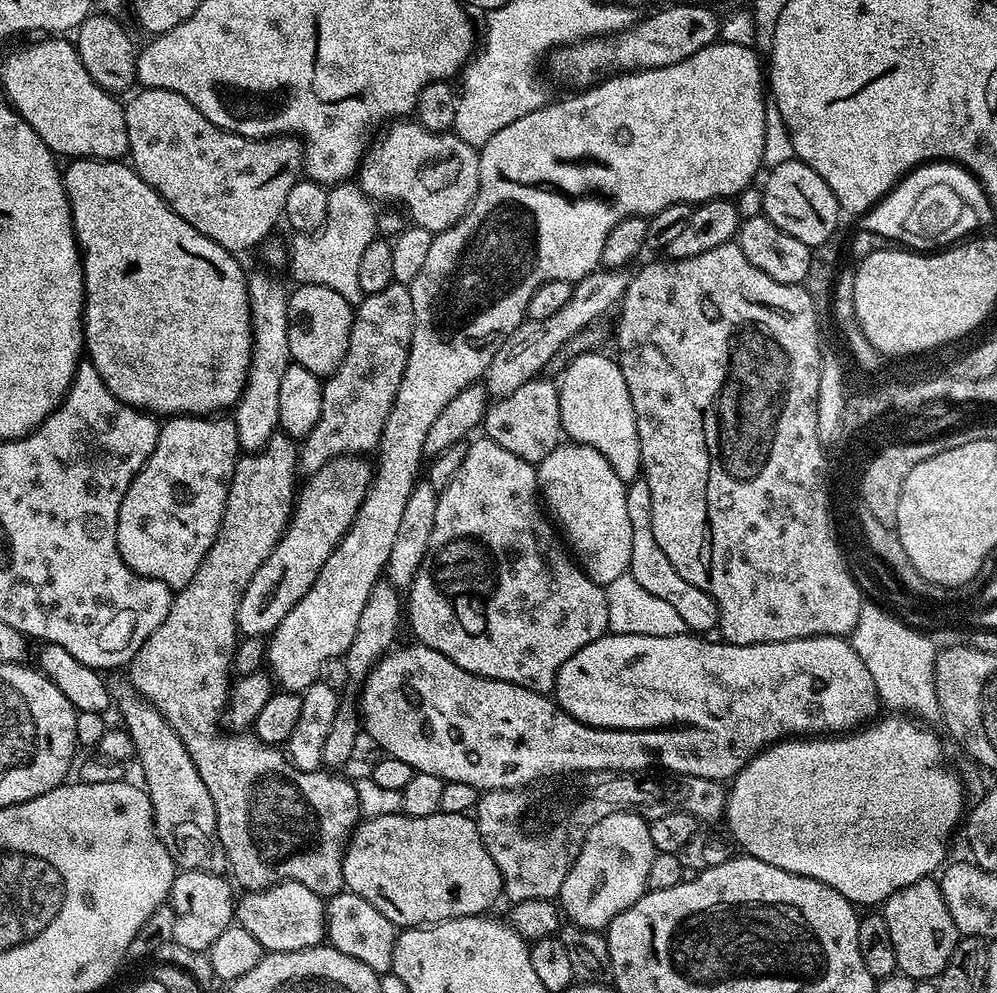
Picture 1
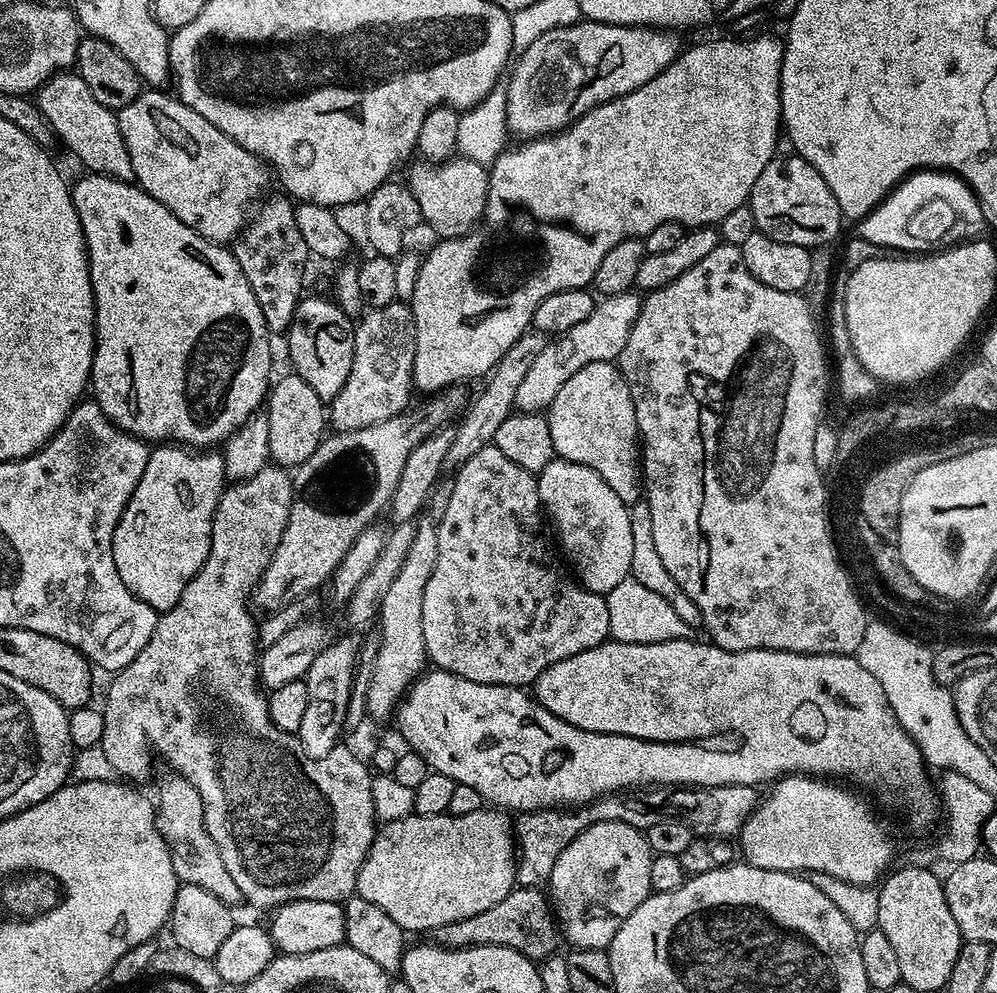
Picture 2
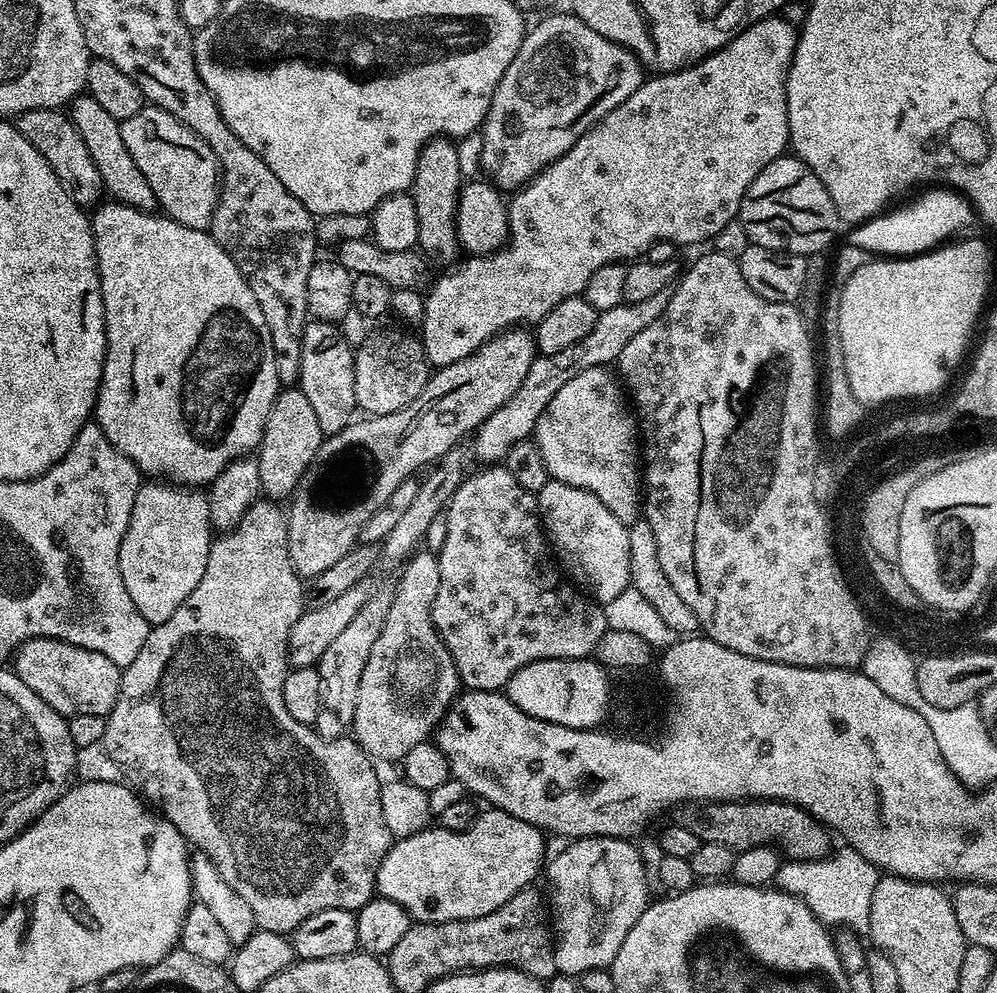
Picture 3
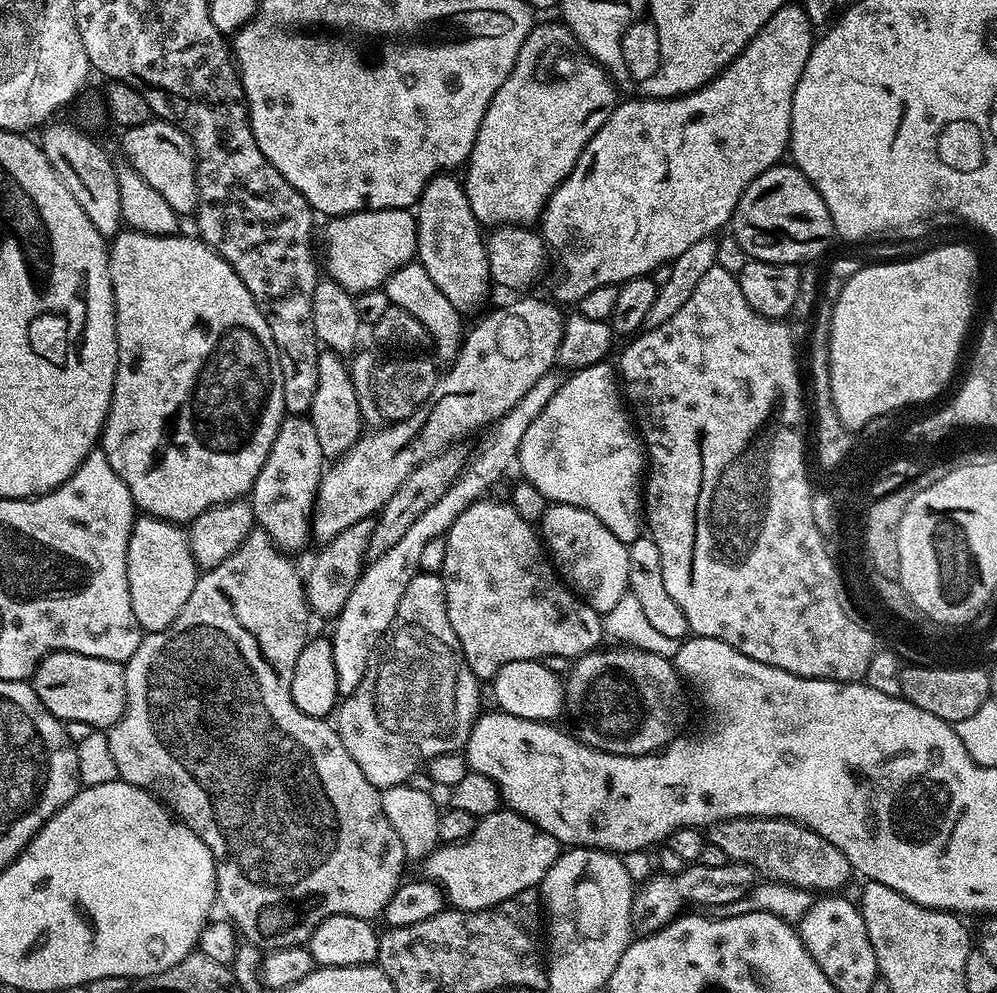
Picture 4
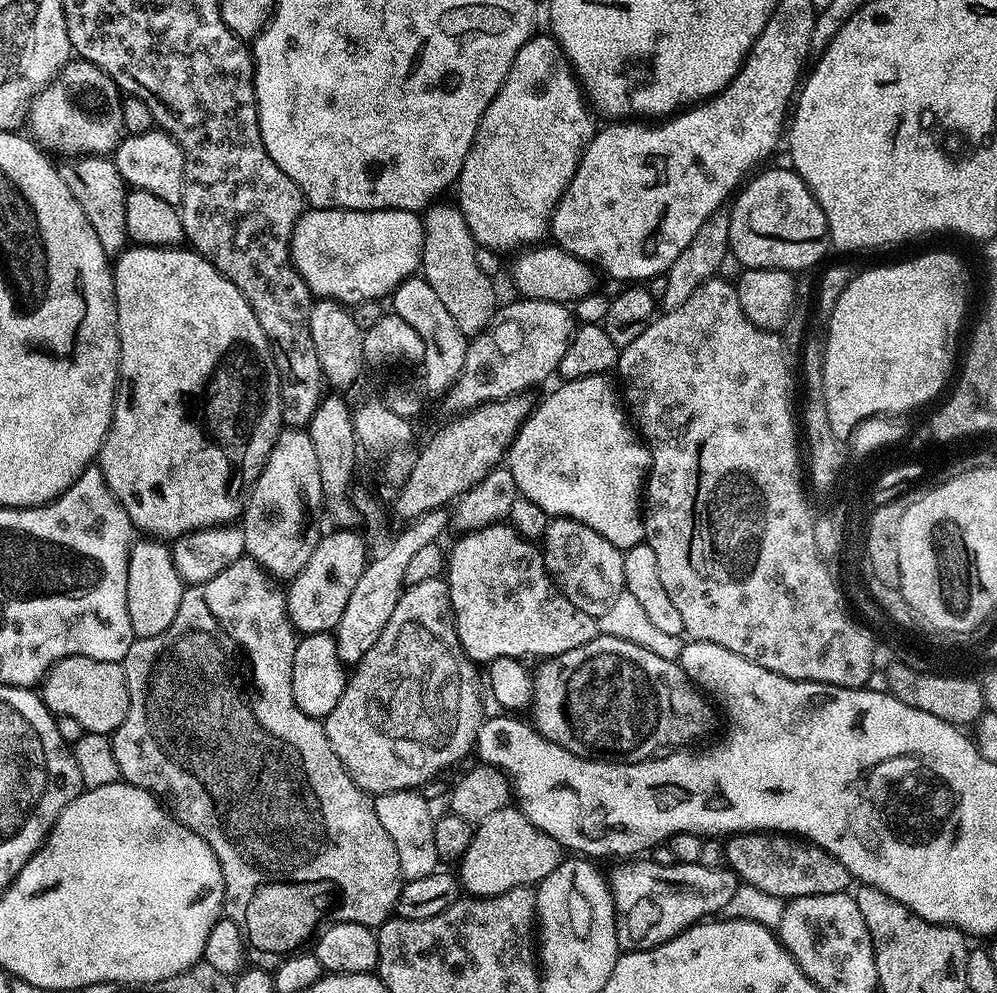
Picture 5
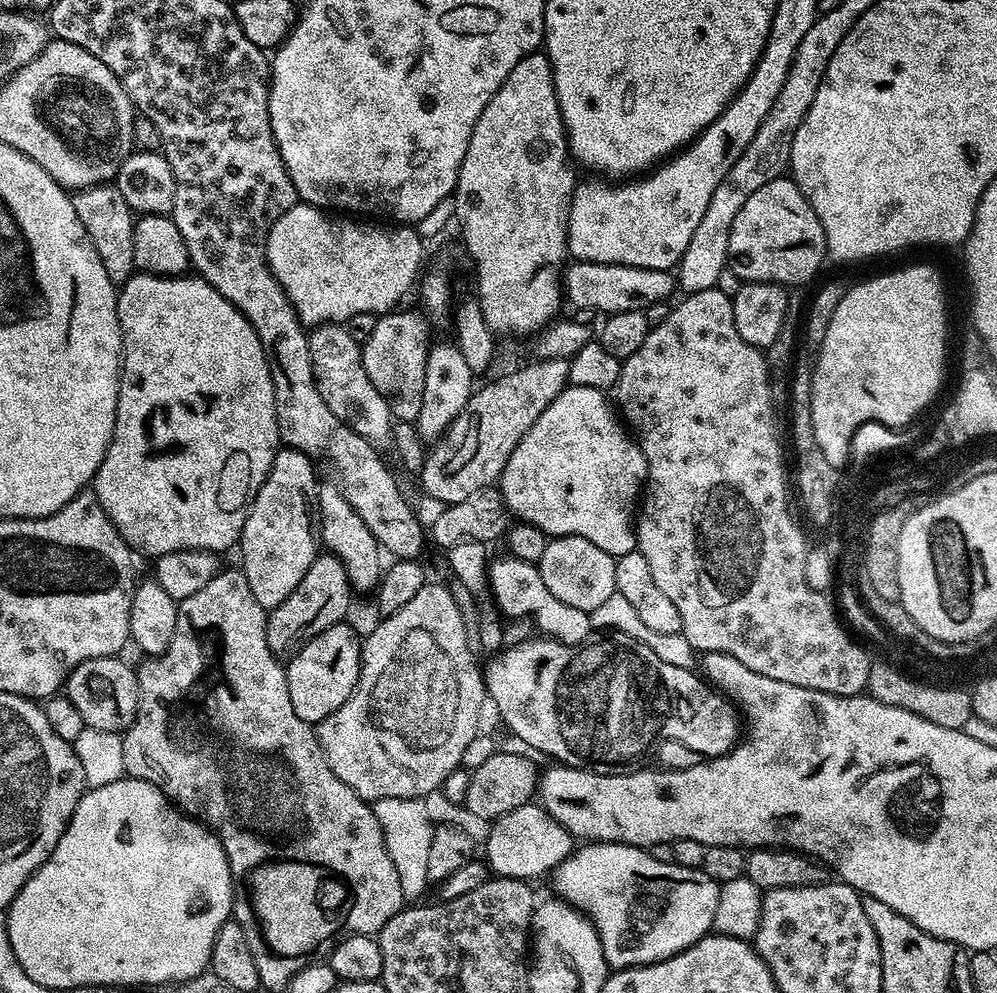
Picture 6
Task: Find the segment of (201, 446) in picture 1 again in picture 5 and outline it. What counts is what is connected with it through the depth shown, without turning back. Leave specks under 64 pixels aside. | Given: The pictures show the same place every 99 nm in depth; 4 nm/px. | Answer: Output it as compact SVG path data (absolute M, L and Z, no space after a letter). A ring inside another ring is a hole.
M156 538L137 539L128 555L128 573L126 574L126 606L130 610L133 637L154 638L154 634L162 634L162 630L166 630L170 622L174 622L174 614L178 614L178 606L182 602L185 587L178 570L174 570L171 547Z

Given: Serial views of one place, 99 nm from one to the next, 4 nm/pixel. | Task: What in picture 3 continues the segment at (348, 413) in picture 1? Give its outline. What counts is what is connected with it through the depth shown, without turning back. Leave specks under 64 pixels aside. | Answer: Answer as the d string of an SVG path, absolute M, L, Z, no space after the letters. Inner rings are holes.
M384 328L381 332L369 331L366 342L355 349L356 369L354 370L354 398L357 409L368 416L390 414L402 410L426 386L430 365L424 353L423 343L404 332Z

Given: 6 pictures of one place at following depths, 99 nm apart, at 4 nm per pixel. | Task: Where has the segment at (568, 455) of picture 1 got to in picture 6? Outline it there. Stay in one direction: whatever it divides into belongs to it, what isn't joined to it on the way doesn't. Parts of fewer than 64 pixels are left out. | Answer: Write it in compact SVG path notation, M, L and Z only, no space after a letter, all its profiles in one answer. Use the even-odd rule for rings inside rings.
M557 536L549 539L546 550L542 550L538 567L542 582L546 582L546 590L550 590L558 602L578 606L578 610L591 614L594 606L606 602L606 598L616 592L615 565L616 557L594 546L594 542L586 542L581 536Z

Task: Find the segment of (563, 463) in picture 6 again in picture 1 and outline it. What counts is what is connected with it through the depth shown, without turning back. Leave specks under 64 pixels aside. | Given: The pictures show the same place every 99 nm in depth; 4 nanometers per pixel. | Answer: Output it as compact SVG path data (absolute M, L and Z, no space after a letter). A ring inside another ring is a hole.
M589 350L581 354L576 354L571 357L572 361L564 368L564 381L559 381L560 389L560 427L563 435L567 437L571 443L585 444L588 448L598 450L598 454L602 454L610 462L610 466L614 466L614 474L618 474L618 478L622 478L625 482L641 479L642 469L640 467L640 459L642 458L642 450L638 442L638 422L634 414L634 402L630 402L630 390L626 390L626 378L622 378L622 370L619 363L615 359L612 360L608 356L603 356L600 350Z

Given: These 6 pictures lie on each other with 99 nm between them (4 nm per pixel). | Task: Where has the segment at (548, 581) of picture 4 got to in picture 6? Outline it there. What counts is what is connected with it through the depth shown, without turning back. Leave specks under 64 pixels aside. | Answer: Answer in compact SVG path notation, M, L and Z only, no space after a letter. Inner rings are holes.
M504 554L501 560L491 561L487 569L487 587L496 588L496 604L506 615L529 616L544 631L541 633L545 637L557 640L562 646L583 645L593 635L591 615L578 610L578 606L566 606L566 602L558 602L558 598L546 590L546 582L542 582L542 574L537 565Z

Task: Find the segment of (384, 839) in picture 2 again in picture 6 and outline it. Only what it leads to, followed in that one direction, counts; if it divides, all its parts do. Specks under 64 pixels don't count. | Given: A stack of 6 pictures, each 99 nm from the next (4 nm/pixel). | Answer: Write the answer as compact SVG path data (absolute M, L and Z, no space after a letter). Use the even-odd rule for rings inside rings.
M529 802L510 810L497 820L491 821L488 841L483 855L497 877L510 880L535 881L535 876L547 877L574 851L574 838L539 803ZM488 855L488 856L487 856Z

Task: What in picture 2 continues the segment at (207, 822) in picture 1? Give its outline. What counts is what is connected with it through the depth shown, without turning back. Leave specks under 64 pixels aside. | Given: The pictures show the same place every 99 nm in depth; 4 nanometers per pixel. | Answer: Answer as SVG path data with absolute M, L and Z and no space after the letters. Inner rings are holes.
M169 773L164 777L156 797L156 828L162 834L171 851L171 861L174 863L174 872L180 884L197 884L202 890L210 890L214 898L229 906L241 903L242 897L234 878L230 878L226 866L223 865L222 854L205 828L202 800L193 784L185 779Z

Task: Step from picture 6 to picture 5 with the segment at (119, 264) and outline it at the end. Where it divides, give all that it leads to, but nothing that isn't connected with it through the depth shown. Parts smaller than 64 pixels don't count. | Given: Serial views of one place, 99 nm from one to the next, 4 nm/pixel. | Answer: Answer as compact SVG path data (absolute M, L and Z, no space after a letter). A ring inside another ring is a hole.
M82 156L69 159L59 165L60 177L66 186L70 186L70 194L82 206L82 214L94 226L94 234L102 245L102 250L110 258L115 258L129 247L130 241L126 230L126 198L129 189L122 174L118 174L115 159L108 156Z

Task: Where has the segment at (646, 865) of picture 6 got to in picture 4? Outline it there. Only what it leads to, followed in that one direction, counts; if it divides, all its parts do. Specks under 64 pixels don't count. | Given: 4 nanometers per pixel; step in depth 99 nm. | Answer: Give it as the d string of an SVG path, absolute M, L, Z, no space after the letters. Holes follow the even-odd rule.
M699 862L689 863L680 872L656 874L653 880L635 889L632 898L632 926L637 933L647 934L664 928L669 921L685 911L687 904L701 904L704 910L719 910L723 904L733 904L747 896L748 891L758 883L758 874L748 864L729 862L726 866L702 866Z

